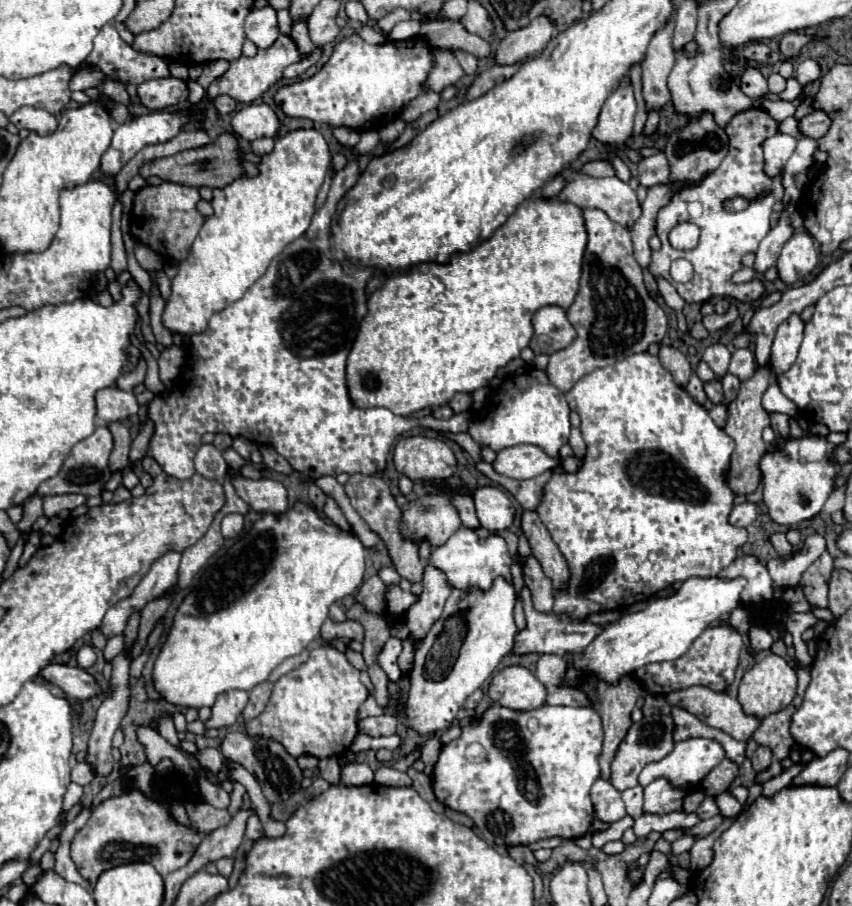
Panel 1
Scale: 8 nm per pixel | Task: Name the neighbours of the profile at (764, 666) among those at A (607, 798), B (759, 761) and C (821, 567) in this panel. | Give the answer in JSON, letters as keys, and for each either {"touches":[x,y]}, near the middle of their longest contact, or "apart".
{"A":"apart","B":"apart","C":"apart"}

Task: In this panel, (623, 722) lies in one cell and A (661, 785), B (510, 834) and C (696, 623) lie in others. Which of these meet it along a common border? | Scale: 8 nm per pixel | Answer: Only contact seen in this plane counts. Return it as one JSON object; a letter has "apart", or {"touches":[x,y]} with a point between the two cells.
{"A":"apart","B":{"touches":[602,739]},"C":{"touches":[606,680]}}

